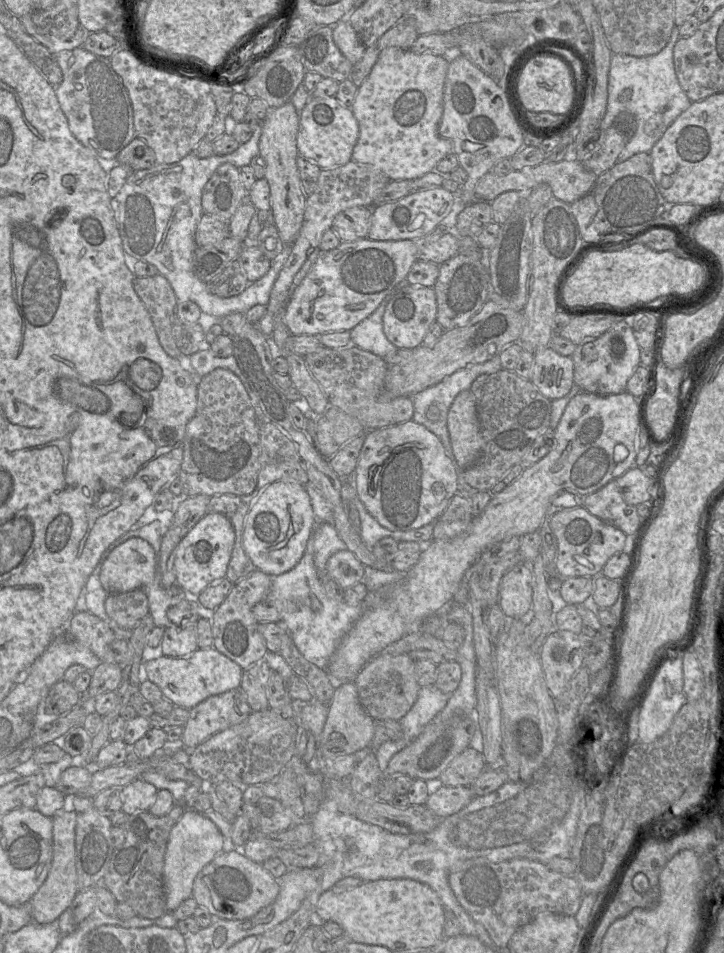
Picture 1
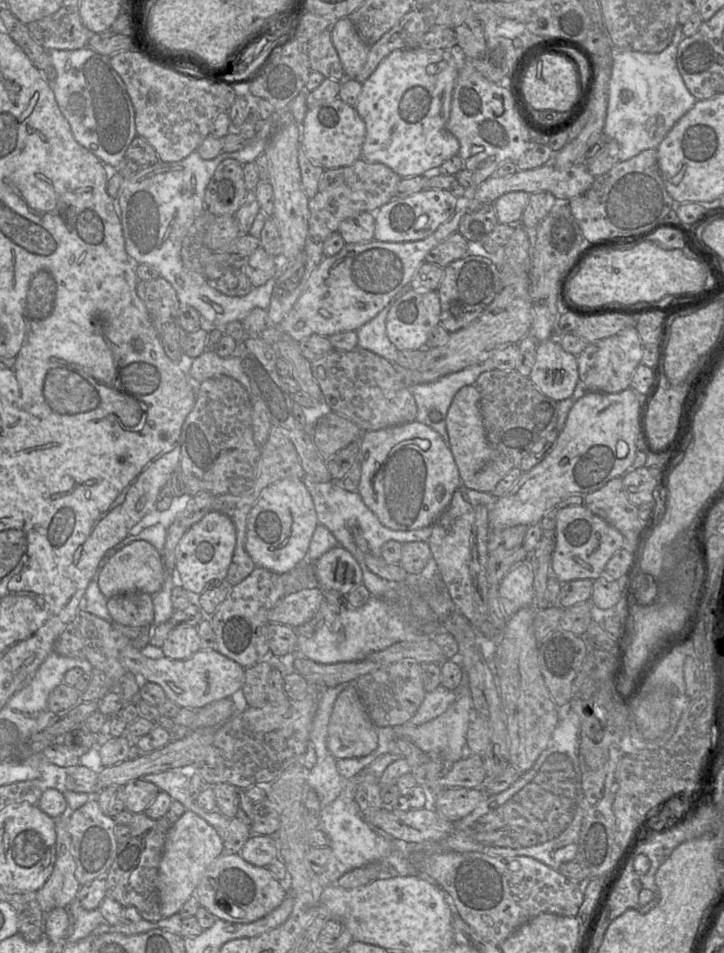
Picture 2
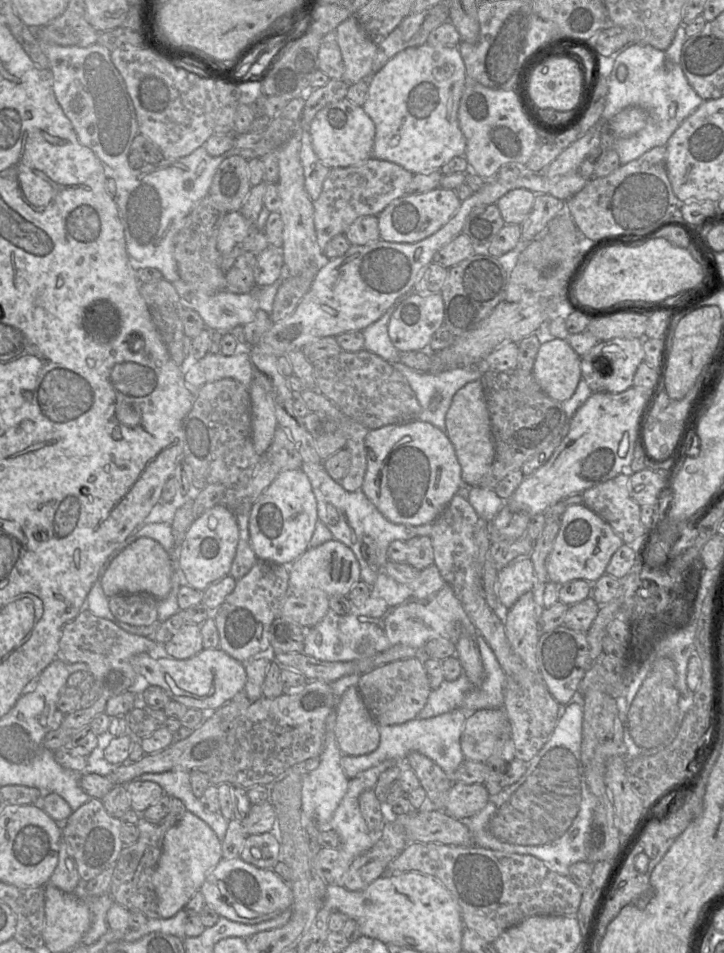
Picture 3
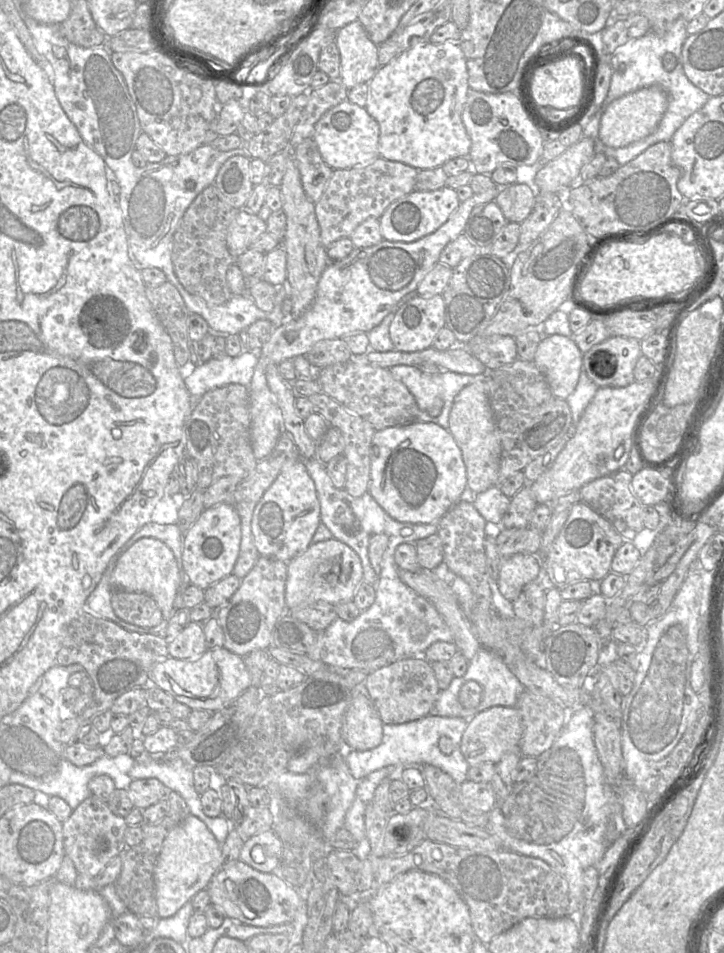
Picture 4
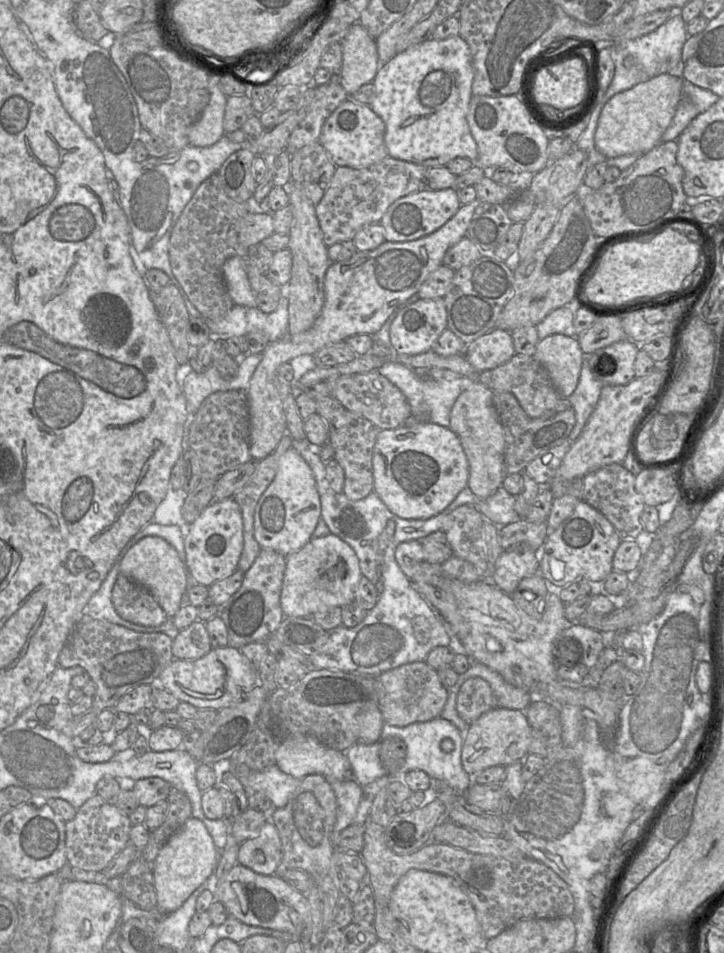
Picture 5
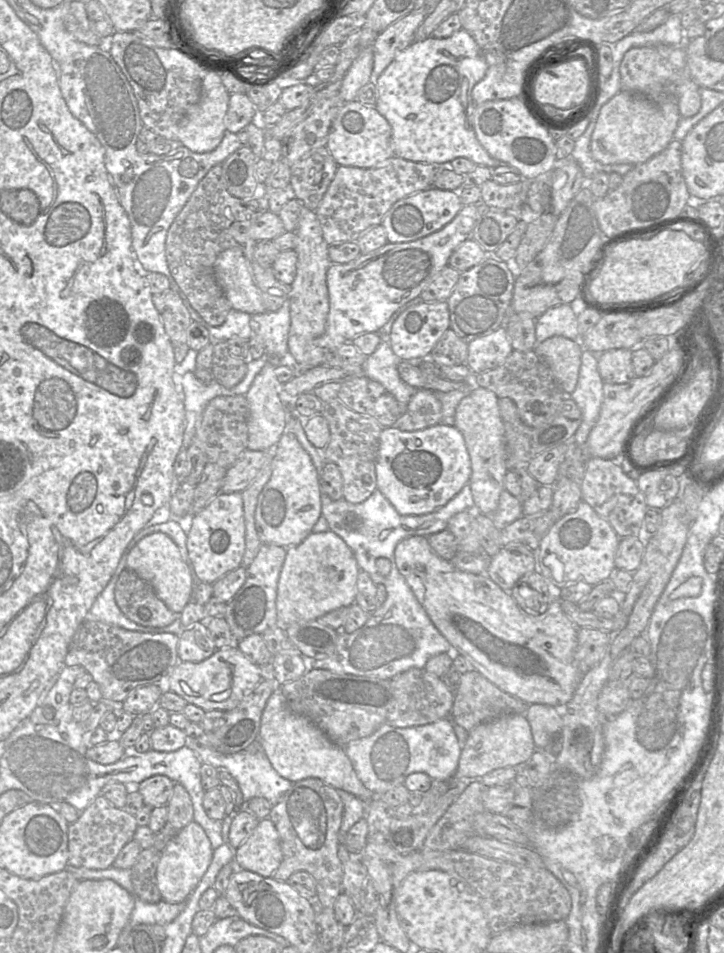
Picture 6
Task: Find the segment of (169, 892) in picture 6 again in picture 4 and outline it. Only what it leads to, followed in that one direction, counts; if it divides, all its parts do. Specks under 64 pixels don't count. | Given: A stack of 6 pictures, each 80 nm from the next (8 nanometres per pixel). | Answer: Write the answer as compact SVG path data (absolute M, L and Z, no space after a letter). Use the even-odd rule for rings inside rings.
M189 814L166 835L154 868L158 918L173 916L194 895L206 889L221 867L221 844L198 817Z

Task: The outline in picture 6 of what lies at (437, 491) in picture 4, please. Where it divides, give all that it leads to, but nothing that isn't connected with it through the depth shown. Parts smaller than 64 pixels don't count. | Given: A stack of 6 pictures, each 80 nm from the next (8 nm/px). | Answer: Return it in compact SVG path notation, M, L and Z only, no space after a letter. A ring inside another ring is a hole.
M437 424L417 431L384 428L376 462L377 489L402 515L424 515L444 506L469 482L471 460L461 432L455 426Z

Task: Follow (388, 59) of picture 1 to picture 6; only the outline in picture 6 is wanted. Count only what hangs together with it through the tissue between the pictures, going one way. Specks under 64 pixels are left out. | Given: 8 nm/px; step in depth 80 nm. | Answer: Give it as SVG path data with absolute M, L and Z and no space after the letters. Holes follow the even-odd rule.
M464 29L448 38L430 36L422 41L414 41L398 53L383 73L374 79L378 91L375 107L392 128L392 148L395 156L438 166L449 166L450 162L458 157L467 158L476 165L484 165L491 169L503 164L485 150L472 126L472 89L484 78L487 68L480 47Z

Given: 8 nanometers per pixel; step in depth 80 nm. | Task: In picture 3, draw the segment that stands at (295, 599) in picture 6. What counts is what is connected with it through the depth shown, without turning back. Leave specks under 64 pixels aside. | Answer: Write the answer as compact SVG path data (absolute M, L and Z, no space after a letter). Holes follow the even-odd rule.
M335 538L319 546L308 548L289 566L289 592L319 588L329 596L348 596L359 581L361 581L360 565L354 552Z

